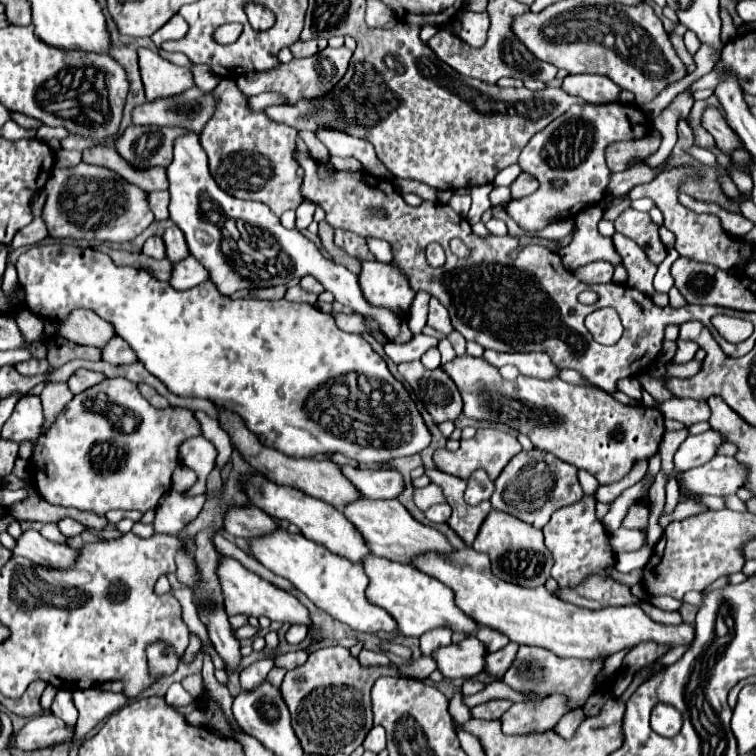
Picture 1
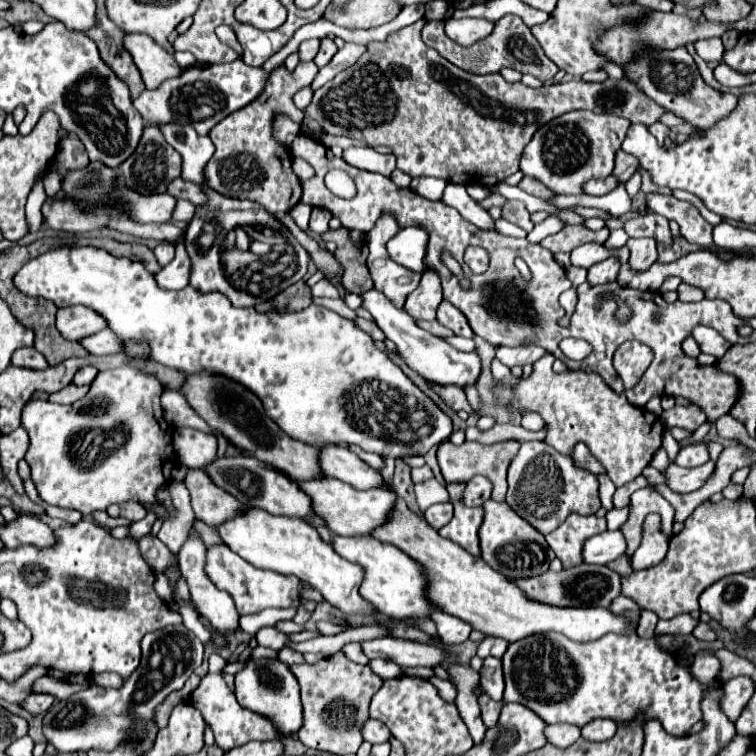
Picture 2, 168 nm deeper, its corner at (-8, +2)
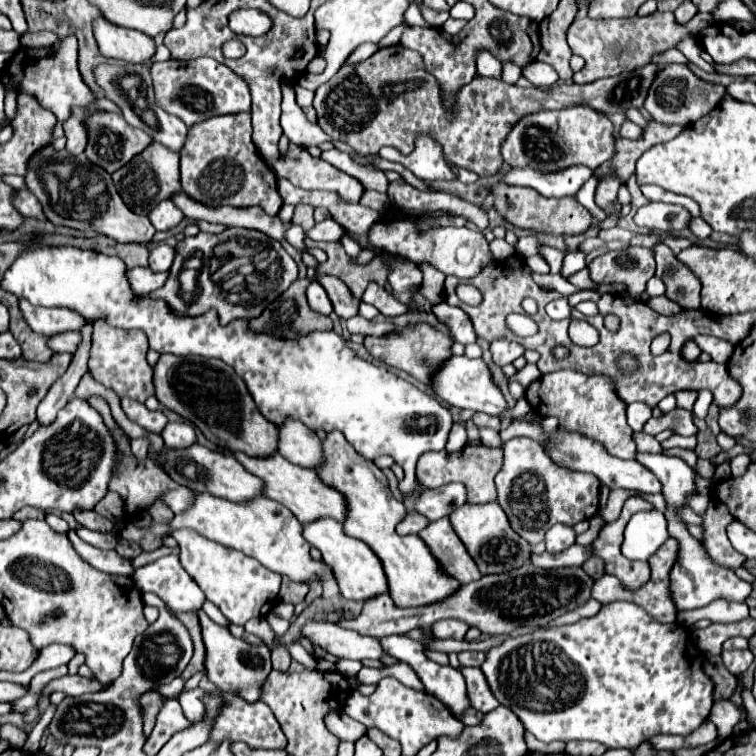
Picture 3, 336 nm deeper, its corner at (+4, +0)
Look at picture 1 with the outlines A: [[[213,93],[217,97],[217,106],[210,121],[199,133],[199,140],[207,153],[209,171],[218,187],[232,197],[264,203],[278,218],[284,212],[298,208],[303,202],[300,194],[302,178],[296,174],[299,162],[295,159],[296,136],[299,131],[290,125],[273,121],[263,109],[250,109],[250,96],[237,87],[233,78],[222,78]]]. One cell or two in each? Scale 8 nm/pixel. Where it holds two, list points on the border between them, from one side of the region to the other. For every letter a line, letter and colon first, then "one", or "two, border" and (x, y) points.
A: one

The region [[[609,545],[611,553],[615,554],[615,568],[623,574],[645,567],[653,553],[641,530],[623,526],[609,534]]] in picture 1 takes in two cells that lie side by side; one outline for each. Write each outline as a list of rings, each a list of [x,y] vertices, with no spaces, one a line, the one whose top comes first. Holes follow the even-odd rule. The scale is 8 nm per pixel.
[[[621,526],[620,529],[609,534],[611,553],[615,555],[636,551],[643,548],[644,544],[646,544],[646,537],[641,530],[627,529]]]
[[[644,544],[643,548],[636,551],[615,555],[615,568],[623,574],[643,568],[648,563],[651,553],[653,553],[653,548]]]

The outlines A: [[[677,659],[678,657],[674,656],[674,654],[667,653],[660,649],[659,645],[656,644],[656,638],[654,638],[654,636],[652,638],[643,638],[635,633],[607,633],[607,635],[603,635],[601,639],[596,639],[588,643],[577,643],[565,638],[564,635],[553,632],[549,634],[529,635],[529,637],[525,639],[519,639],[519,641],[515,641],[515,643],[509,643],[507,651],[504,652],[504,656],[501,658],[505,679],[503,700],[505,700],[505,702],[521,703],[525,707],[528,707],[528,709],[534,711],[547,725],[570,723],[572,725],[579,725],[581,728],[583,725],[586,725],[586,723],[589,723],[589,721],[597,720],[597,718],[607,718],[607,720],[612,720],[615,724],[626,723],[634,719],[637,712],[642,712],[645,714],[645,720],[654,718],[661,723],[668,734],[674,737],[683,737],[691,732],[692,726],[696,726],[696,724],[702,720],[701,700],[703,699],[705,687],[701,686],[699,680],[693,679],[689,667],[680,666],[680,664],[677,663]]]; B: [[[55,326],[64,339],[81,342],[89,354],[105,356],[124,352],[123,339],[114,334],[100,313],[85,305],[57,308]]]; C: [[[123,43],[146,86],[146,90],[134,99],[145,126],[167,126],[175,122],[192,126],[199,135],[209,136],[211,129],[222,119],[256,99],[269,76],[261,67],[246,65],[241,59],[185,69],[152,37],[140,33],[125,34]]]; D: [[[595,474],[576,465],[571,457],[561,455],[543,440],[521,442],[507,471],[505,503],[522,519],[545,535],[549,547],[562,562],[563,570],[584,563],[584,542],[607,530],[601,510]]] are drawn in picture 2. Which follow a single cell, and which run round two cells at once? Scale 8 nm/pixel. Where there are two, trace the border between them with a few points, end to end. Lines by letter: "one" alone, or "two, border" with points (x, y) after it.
A: one
B: two, border (107, 327), (93, 334), (80, 341)
C: two, border (185, 69), (177, 77), (168, 78), (158, 88), (146, 90)
D: two, border (595, 514), (572, 512), (545, 535)

